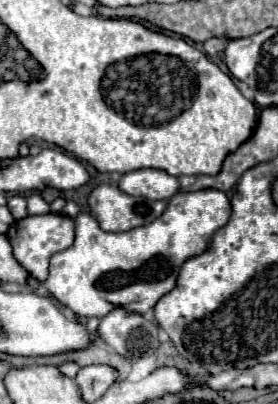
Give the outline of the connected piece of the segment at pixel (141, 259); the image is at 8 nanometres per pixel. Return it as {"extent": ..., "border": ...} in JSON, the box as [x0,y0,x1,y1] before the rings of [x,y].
{"extent":[44,188,232,318],"border":[[[206,188],[198,192],[178,192],[170,198],[166,212],[148,226],[132,228],[128,232],[104,232],[92,214],[76,216],[76,240],[70,248],[58,252],[50,260],[50,276],[44,282],[48,292],[64,306],[68,306],[76,316],[96,316],[104,318],[114,308],[124,308],[128,312],[144,314],[148,312],[160,296],[170,292],[176,284],[178,270],[186,258],[202,254],[216,230],[220,230],[230,220],[232,208],[228,196],[220,190]]]}

